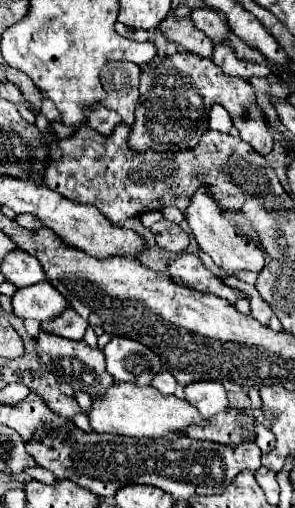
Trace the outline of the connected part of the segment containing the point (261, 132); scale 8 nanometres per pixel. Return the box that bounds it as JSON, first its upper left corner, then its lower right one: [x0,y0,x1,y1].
[128,52,274,156]

